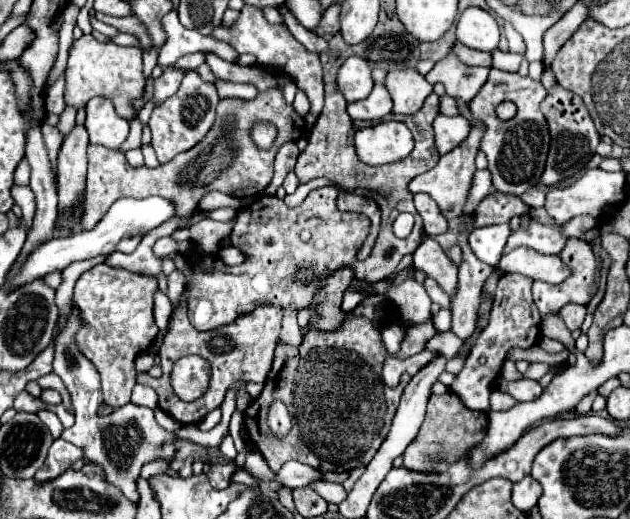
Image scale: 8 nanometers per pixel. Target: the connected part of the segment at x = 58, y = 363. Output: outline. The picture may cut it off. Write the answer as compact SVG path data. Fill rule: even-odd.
M71 304L71 312L67 316L59 318L59 332L57 338L53 340L55 346L55 358L53 358L53 372L57 376L61 376L61 380L65 382L71 400L73 400L73 408L75 408L75 424L67 430L61 432L61 438L85 448L85 460L95 462L99 466L105 468L105 474L109 478L109 482L113 482L117 488L125 490L125 494L129 498L133 498L133 502L139 500L135 482L139 478L139 470L145 462L163 458L163 460L171 460L175 454L175 446L173 446L173 432L163 430L155 418L153 418L153 410L151 408L143 408L137 404L125 404L119 410L113 410L109 416L99 416L98 409L102 403L102 390L100 375L93 362L89 358L85 358L85 354L81 354L75 334L81 328L81 312L75 304Z

